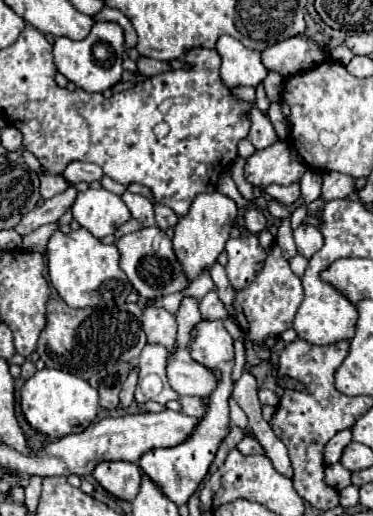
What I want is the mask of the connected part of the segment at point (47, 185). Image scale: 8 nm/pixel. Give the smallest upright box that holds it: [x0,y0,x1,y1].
[40,170,68,200]

